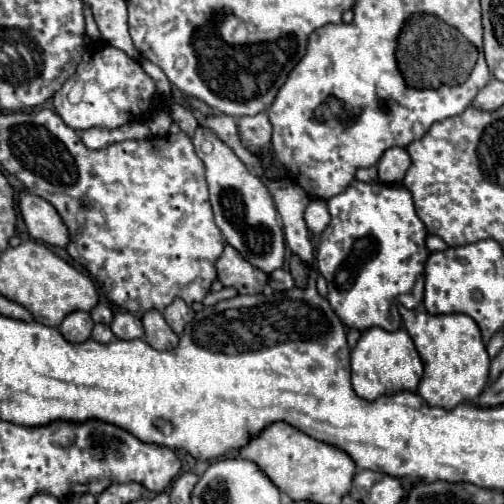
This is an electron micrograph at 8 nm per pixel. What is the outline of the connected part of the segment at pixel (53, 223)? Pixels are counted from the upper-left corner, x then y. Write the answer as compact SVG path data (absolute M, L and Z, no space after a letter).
M25 191L21 193L19 207L31 237L55 247L67 247L69 229L49 201Z

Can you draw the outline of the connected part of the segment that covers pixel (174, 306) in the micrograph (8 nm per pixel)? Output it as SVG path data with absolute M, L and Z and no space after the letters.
M175 299L171 305L167 305L167 307L163 309L163 317L165 317L167 325L169 325L177 335L181 335L183 329L185 329L185 325L191 323L191 319L193 319L193 309L187 307L183 299Z

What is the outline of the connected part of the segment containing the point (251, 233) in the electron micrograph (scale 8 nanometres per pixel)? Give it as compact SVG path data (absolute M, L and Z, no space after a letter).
M197 127L193 145L197 157L205 163L205 179L209 185L209 201L215 213L215 223L225 235L227 243L233 245L241 253L241 257L255 265L257 269L265 273L279 269L285 257L285 235L277 221L277 209L273 205L269 189L211 131Z

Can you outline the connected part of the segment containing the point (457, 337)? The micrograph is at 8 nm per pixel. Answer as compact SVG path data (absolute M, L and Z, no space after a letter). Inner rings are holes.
M399 307L403 327L411 335L425 373L421 377L417 393L431 405L453 409L463 401L475 401L481 391L487 387L489 379L489 355L481 341L477 323L469 315L451 313L451 315L429 315L423 309L405 309Z

